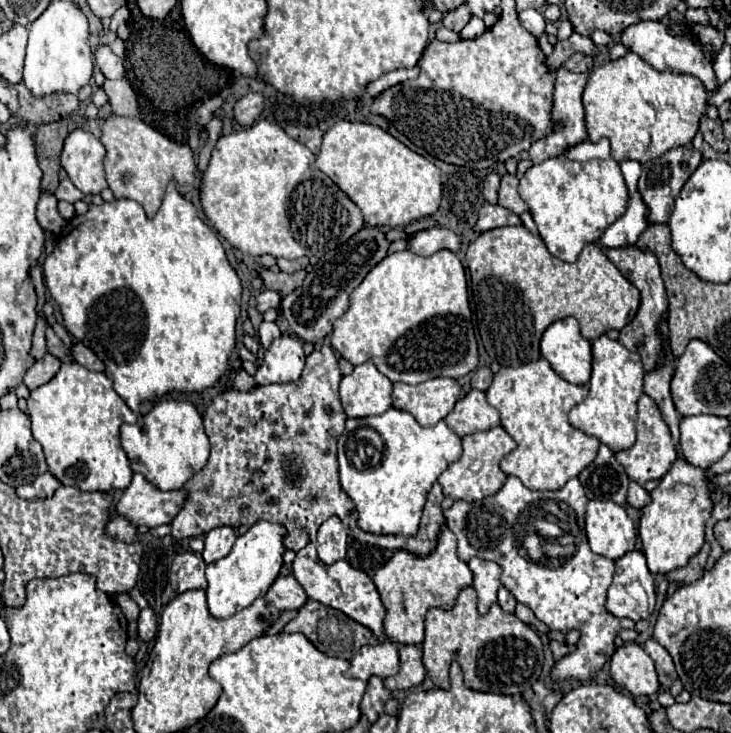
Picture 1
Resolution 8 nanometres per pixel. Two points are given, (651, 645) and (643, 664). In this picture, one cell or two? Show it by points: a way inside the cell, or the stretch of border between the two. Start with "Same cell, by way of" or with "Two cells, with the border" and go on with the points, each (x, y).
Two cells, with the border (642, 643), (644, 650), (647, 652), (647, 655), (649, 655), (649, 657), (651, 657), (651, 659), (655, 661), (655, 667), (662, 688)

